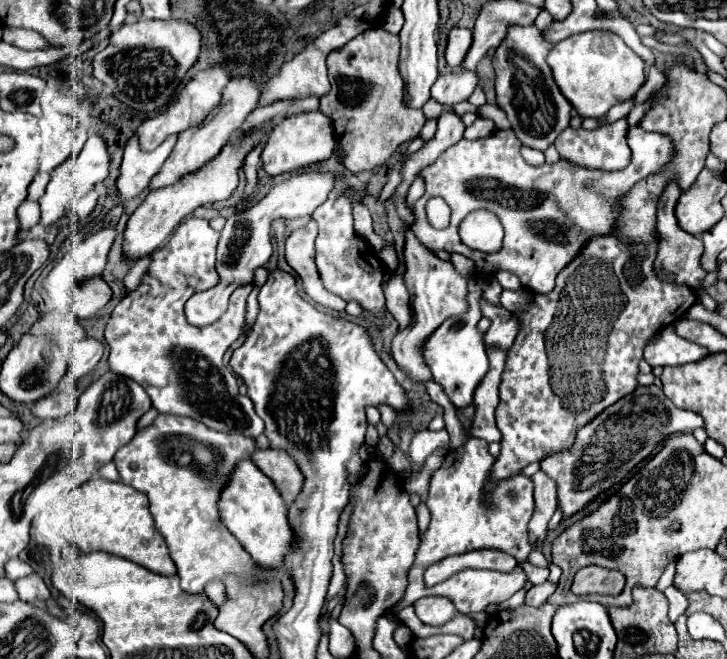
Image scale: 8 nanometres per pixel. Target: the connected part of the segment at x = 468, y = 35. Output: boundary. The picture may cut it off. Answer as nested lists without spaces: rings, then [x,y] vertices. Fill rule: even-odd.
[[[454,27],[448,33],[448,45],[446,45],[446,61],[452,69],[462,69],[464,55],[468,53],[472,45],[472,31],[470,29],[458,29]]]

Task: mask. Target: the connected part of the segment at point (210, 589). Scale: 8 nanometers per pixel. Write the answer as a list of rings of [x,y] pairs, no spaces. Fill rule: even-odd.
[[[210,581],[208,585],[206,585],[206,589],[204,589],[204,593],[212,599],[212,603],[216,605],[216,607],[220,607],[222,605],[222,601],[224,601],[224,583],[222,581]]]

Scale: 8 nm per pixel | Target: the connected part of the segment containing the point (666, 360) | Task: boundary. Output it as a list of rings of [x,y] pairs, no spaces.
[[[668,325],[656,333],[652,341],[644,347],[644,361],[650,367],[676,367],[684,365],[690,361],[704,359],[708,355],[708,349],[682,339],[676,331],[674,325]]]

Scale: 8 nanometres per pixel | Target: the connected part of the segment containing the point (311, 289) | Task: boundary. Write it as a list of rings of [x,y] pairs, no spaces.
[[[310,221],[308,225],[294,231],[286,241],[286,261],[288,265],[300,275],[308,297],[326,309],[344,311],[346,303],[342,297],[334,293],[324,295],[324,283],[320,281],[316,263],[314,263],[314,241],[316,241],[316,223]]]

